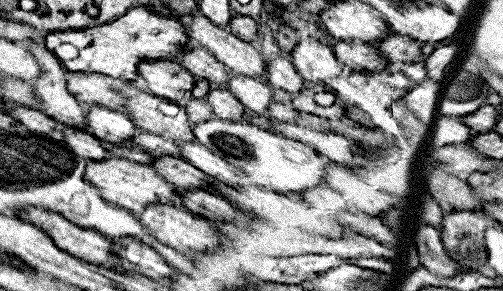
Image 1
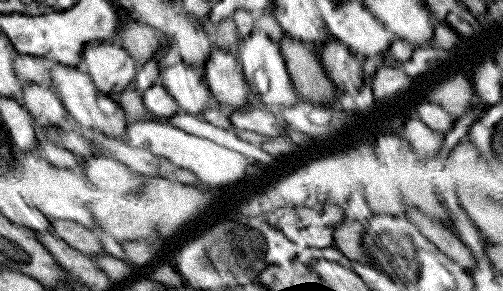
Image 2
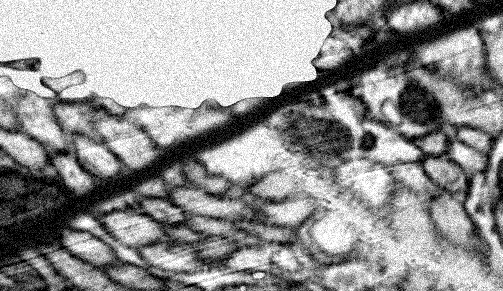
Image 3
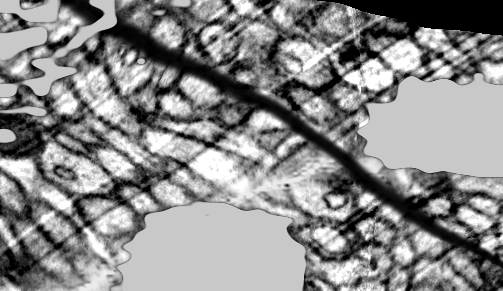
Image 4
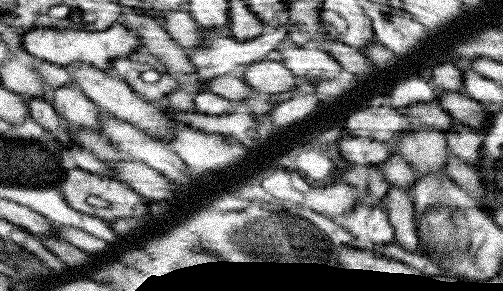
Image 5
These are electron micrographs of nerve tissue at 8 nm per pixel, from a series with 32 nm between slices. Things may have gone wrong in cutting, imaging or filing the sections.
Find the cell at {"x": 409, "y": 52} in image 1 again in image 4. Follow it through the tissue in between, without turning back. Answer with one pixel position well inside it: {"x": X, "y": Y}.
{"x": 346, "y": 99}

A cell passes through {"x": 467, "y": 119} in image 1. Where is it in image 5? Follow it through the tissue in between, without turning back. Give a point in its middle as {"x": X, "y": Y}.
{"x": 448, "y": 76}

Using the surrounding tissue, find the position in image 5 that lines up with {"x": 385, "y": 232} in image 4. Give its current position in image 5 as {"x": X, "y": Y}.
{"x": 380, "y": 155}

